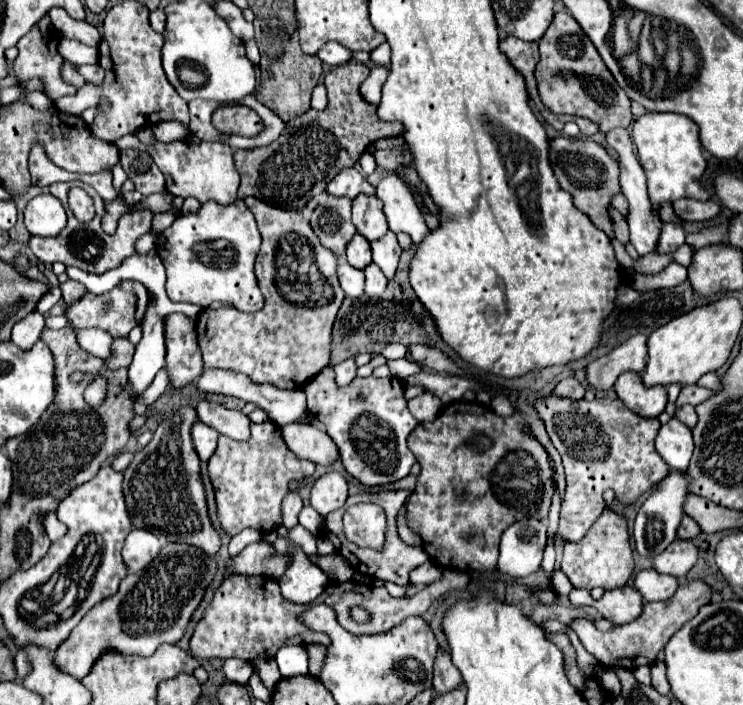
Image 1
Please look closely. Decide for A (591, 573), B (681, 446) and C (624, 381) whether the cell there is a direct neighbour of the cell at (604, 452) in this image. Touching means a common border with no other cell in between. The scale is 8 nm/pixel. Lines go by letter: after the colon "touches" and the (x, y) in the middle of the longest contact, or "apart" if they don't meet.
A: touches (588, 529)
B: touches (659, 453)
C: touches (634, 411)

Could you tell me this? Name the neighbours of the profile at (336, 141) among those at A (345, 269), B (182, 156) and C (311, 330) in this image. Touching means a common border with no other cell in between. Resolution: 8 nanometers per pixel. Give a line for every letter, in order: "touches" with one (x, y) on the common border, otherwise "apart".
A: apart
B: touches (238, 172)
C: touches (272, 205)

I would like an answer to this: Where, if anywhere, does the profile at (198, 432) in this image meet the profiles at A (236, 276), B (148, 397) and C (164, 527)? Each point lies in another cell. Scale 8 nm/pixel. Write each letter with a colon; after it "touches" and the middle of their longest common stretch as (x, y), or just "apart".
A: apart
B: apart
C: touches (193, 442)

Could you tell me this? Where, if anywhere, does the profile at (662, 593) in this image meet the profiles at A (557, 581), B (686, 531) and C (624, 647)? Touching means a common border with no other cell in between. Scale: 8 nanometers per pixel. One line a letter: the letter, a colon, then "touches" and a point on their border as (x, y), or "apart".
A: apart
B: apart
C: touches (665, 599)

